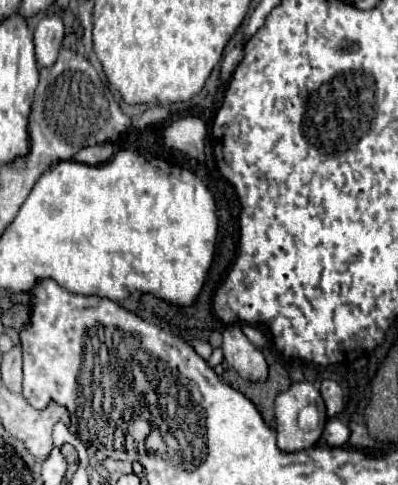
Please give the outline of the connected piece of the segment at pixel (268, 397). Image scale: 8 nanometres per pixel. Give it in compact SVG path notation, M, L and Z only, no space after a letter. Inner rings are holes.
M274 365L270 369L270 377L268 381L264 383L250 383L250 381L244 381L234 369L228 369L224 373L224 381L238 389L242 395L246 395L254 405L256 409L262 413L262 419L266 423L270 423L274 419L274 397L286 389L290 385L290 379L288 379L288 373L282 365ZM280 379L282 379L282 385L280 385ZM286 385L286 387L284 387Z

